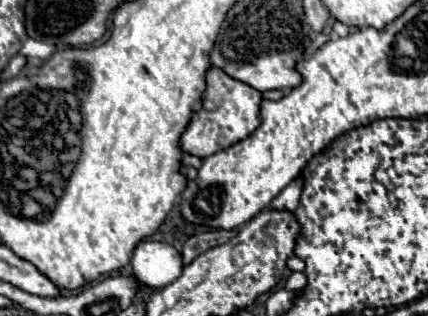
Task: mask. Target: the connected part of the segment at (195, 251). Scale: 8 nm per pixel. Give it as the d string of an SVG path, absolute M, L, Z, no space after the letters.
M214 229L214 231L206 231L206 233L192 235L192 237L184 243L184 249L182 249L182 261L184 261L184 265L192 263L198 255L206 253L208 249L230 241L234 235L236 235L236 229L230 229L230 231Z

